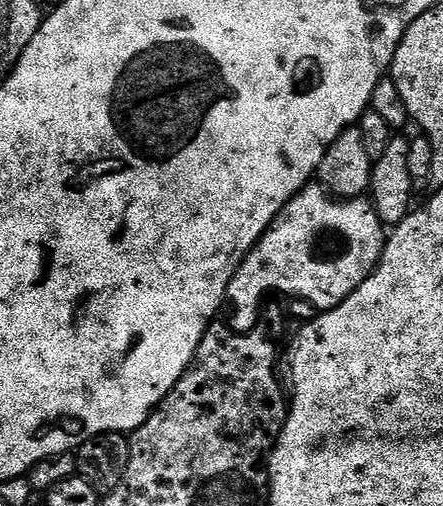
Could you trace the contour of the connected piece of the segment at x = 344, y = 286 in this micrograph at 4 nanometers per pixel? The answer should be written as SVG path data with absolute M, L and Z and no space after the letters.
M322 186L301 188L271 222L271 227L260 237L259 243L237 269L225 300L225 322L232 331L244 333L256 330L259 324L259 302L263 291L280 291L286 297L304 299L312 303L319 313L331 311L345 301L375 271L385 246L385 225L377 217L374 207L366 198L340 199Z

